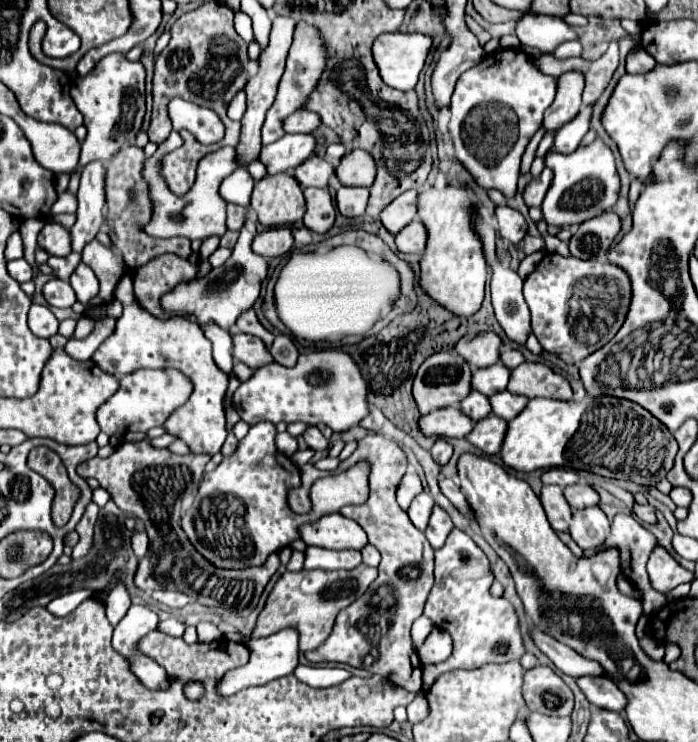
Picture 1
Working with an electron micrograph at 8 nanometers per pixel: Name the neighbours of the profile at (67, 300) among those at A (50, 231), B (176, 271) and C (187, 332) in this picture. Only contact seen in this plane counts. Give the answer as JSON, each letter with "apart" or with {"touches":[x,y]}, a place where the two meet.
{"A":"apart","B":"apart","C":"apart"}

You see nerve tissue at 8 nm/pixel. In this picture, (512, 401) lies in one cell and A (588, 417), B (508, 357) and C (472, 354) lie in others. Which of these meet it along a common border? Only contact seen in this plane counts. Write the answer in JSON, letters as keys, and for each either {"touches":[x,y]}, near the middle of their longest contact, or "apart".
{"A":{"touches":[519,412]},"B":"apart","C":"apart"}

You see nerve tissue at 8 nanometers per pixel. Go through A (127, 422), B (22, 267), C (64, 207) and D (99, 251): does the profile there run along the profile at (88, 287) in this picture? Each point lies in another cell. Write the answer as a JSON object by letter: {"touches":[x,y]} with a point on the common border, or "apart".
{"A":"apart","B":"apart","C":"apart","D":{"touches":[95,277]}}

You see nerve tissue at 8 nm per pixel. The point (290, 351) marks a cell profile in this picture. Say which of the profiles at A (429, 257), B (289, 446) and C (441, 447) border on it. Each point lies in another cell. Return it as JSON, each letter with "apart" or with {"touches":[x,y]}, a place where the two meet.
{"A":"apart","B":"apart","C":"apart"}

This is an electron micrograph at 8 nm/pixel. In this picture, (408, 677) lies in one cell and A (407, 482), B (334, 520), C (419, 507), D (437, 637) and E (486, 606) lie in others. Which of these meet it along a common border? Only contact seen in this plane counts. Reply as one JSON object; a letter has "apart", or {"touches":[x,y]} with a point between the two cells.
{"A":{"touches":[397,490]},"B":{"touches":[357,523]},"C":{"touches":[412,523]},"D":{"touches":[419,657]},"E":{"touches":[432,583]}}

